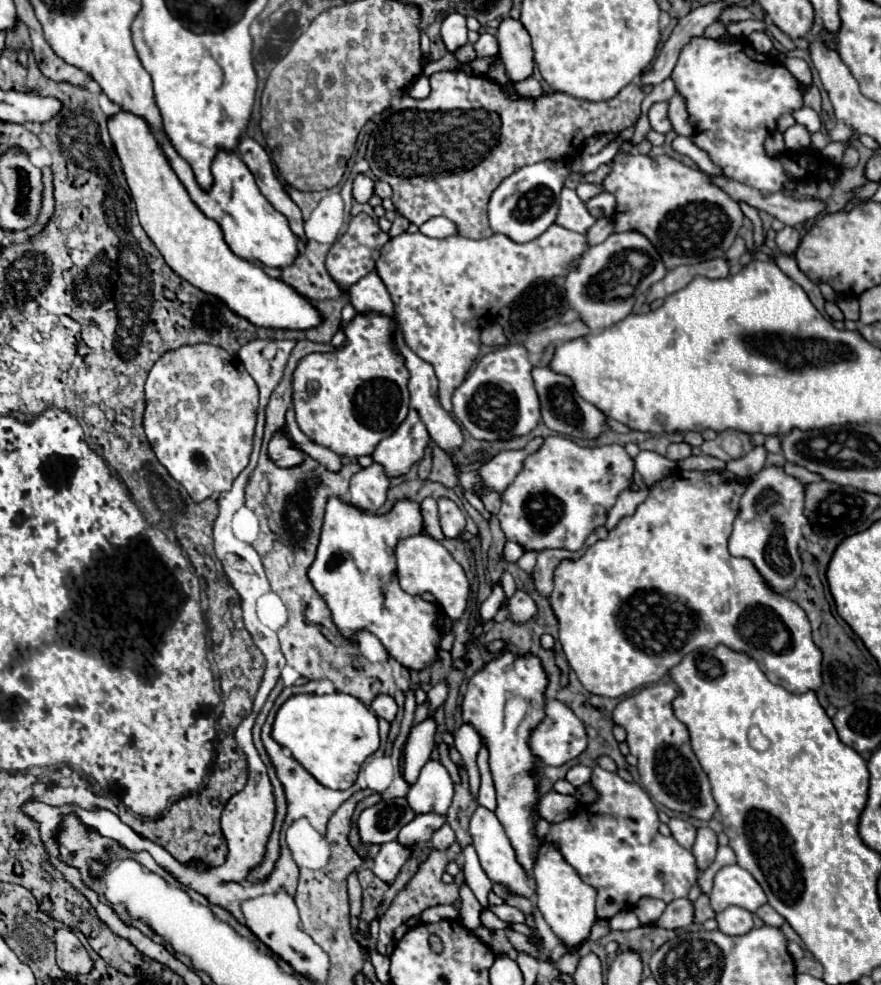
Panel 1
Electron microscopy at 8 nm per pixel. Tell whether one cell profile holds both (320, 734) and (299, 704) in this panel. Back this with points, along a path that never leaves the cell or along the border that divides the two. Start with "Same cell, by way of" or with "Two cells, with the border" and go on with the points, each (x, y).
Same cell, by way of (307, 722)

